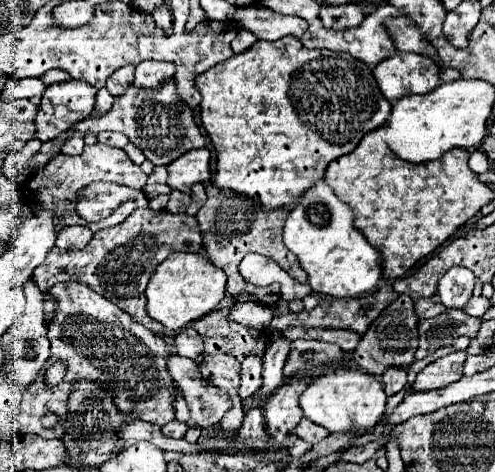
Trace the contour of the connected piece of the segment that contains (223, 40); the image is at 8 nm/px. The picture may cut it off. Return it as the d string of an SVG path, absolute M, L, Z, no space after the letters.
M214 19L202 21L192 33L168 35L168 33L150 33L150 29L146 29L146 37L150 37L150 45L154 45L154 53L150 53L150 57L162 57L162 61L172 61L176 65L176 73L174 73L176 91L178 91L180 99L192 109L196 109L202 99L200 91L194 87L194 79L200 73L214 67L216 63L226 61L232 55L230 41L232 41L234 33L236 33L236 29L228 27L228 23L214 21Z

